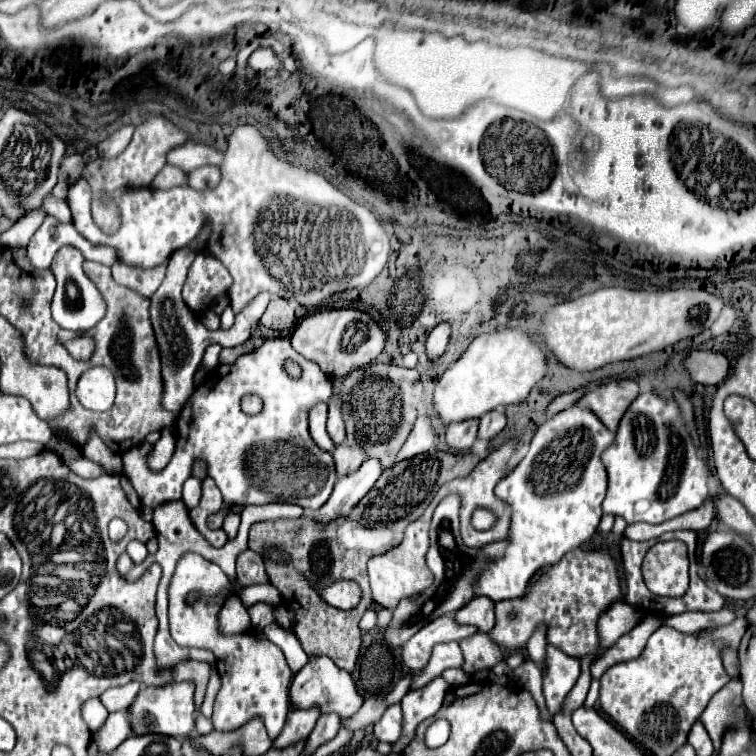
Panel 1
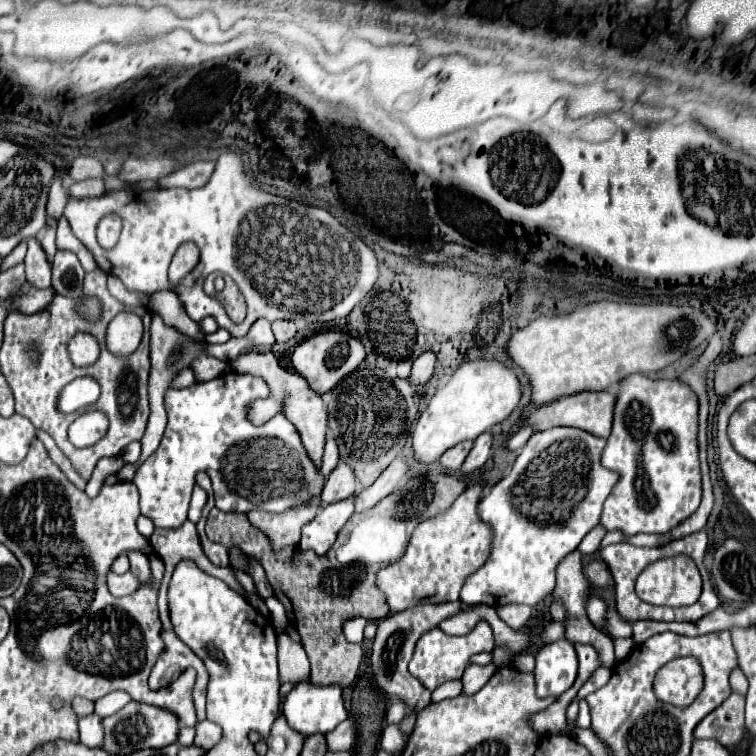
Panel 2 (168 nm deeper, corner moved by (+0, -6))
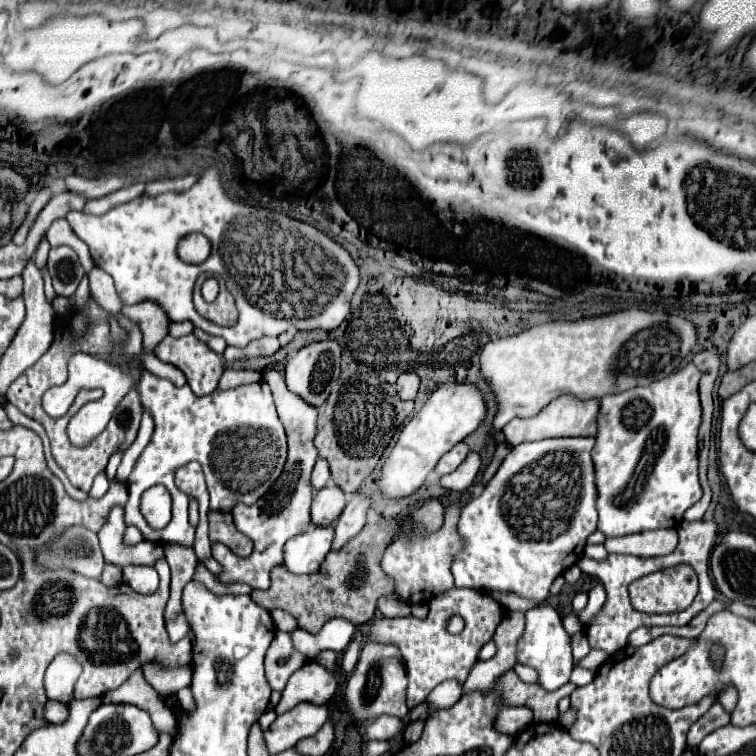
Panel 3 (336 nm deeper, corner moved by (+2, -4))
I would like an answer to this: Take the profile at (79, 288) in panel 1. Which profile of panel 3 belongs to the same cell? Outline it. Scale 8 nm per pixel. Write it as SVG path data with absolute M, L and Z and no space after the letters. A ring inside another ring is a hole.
M69 246L51 248L47 268L49 268L49 274L53 278L53 288L55 288L57 296L69 298L77 290L81 278L85 276L85 270L79 264L77 254Z

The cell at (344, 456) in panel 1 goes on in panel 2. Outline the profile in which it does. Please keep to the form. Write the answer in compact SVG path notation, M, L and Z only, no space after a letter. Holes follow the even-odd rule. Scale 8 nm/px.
M339 462L337 468L329 474L323 494L321 494L321 502L329 504L329 502L339 502L349 498L357 488L357 480L355 480L355 472L351 472L351 468L347 468L347 464Z

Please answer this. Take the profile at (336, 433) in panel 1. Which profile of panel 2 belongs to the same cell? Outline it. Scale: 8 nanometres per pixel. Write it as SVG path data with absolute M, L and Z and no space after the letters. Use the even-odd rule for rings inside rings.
M329 436L325 442L325 454L323 454L323 464L321 464L321 472L327 478L331 474L331 470L337 466L339 462L339 448L335 444L335 438Z

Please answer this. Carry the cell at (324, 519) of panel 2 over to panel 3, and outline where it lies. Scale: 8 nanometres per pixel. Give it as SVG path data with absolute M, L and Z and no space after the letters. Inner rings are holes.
M309 526L307 532L289 540L283 550L283 564L291 574L315 574L331 550L333 526Z

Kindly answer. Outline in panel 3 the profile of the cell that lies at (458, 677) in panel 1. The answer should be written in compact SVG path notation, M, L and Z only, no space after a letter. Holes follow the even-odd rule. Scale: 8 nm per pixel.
M411 722L411 724L407 724L407 728L405 728L405 732L403 732L405 744L417 742L419 736L421 736L421 732L423 732L423 726L425 726L425 722Z

